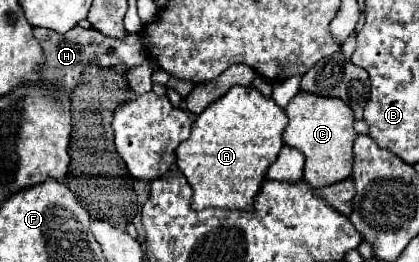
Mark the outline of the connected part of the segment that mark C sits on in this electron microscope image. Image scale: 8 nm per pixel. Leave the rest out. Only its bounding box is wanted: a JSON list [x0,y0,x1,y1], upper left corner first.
[284,91,354,187]

